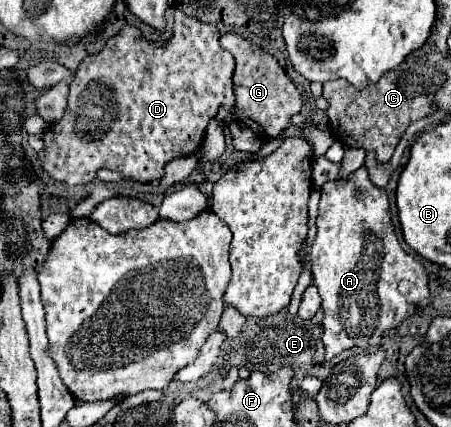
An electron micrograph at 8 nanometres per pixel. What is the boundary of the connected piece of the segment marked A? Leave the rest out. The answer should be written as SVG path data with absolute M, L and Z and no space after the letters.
M357 170L349 180L327 182L321 188L319 216L317 216L317 236L311 246L311 270L313 282L319 288L323 300L325 320L323 320L323 344L325 360L335 358L347 348L377 348L381 338L391 328L401 326L403 320L419 312L429 304L429 276L425 266L409 256L395 234L391 222L387 192L375 188L369 180L367 170Z

